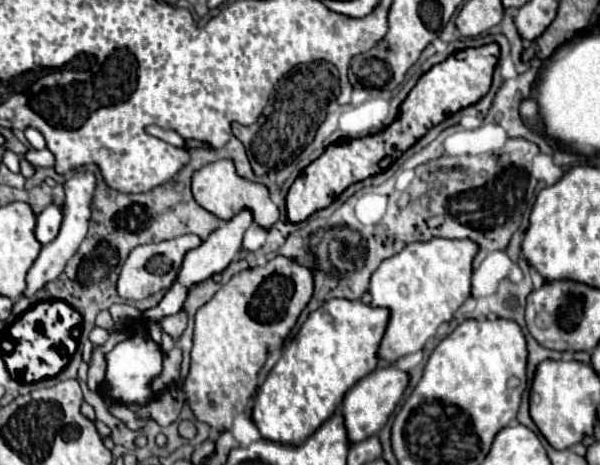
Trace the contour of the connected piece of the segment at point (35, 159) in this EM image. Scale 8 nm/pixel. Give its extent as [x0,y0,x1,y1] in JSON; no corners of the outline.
[25,148,55,168]

